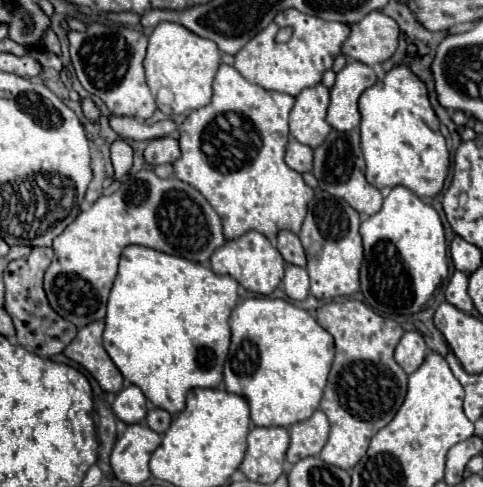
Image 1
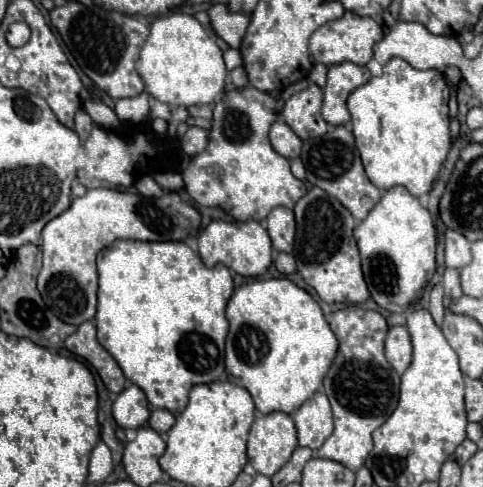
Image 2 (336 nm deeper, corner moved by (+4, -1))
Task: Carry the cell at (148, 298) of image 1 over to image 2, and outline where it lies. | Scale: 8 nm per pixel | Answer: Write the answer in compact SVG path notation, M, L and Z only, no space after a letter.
M114 241L110 247L102 249L98 255L98 311L96 311L96 327L98 327L98 341L108 349L108 353L116 359L120 369L124 371L126 379L130 379L134 385L138 385L148 401L158 409L168 409L172 413L184 411L188 403L188 391L198 383L212 383L218 381L224 375L224 341L228 335L228 319L224 315L226 303L234 291L232 275L226 265L214 265L206 267L198 253L194 253L184 241Z

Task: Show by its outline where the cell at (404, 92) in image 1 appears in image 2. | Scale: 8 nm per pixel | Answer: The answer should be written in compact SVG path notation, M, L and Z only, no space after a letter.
M392 59L382 67L380 77L372 77L362 87L354 89L348 97L348 111L352 115L352 133L356 137L356 147L362 157L364 171L368 179L378 189L390 189L396 185L406 187L412 195L420 197L432 189L432 183L450 151L450 131L448 131L448 85L440 71L436 69L414 69L404 59Z

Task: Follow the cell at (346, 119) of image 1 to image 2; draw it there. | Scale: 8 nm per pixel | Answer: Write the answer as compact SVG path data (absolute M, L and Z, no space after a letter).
M340 63L328 69L328 81L324 87L324 105L322 117L330 125L346 125L350 121L350 113L346 107L348 95L364 85L370 79L370 71L364 65L356 63Z

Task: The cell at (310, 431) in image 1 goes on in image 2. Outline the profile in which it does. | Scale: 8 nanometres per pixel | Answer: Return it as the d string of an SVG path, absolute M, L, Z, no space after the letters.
M314 393L296 413L294 423L298 429L298 443L310 449L320 449L322 443L332 435L332 409L326 393Z

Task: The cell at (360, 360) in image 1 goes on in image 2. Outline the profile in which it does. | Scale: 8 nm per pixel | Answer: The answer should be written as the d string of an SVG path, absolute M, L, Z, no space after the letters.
M340 309L330 315L330 329L338 339L338 355L324 377L324 391L334 411L334 433L316 451L322 459L332 459L356 471L364 465L372 451L372 433L378 429L398 405L400 375L384 357L386 319L370 309Z

